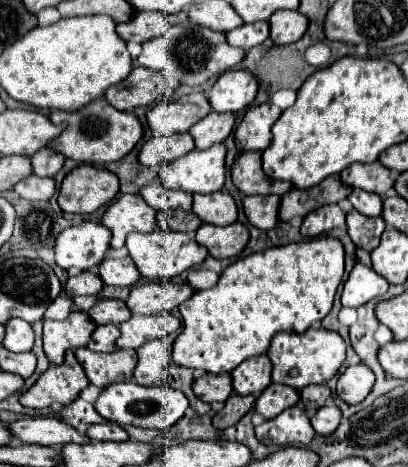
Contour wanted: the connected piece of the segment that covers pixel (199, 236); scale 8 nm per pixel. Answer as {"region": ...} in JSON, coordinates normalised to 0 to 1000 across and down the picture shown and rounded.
{"region":[[[583,473],[559,486],[529,486],[500,478],[480,495],[480,516],[500,525],[525,555],[564,555],[588,546],[608,512],[613,512],[608,490]]]}

